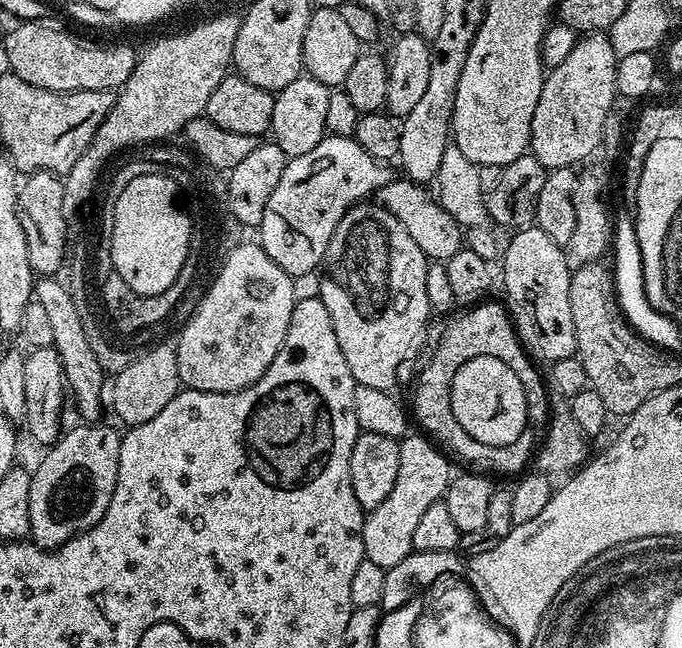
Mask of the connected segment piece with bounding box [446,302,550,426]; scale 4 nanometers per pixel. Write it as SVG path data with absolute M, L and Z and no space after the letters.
M481 302L475 306L469 307L460 317L455 317L447 321L446 326L456 328L456 332L476 332L476 344L484 344L484 352L496 352L494 358L506 362L514 374L518 374L518 382L526 390L526 406L528 407L528 423L536 426L540 420L547 417L550 409L548 407L548 398L550 392L540 392L540 387L546 383L542 372L535 368L533 357L529 356L524 345L520 343L520 337L516 335L516 329L513 325L511 315L503 303L488 304Z

